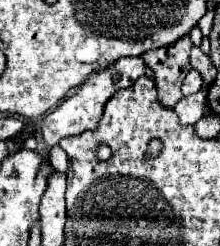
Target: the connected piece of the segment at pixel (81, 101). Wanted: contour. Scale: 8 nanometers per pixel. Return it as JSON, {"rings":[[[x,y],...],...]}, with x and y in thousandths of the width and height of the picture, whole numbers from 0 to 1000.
{"rings":[[[568,232],[541,240],[532,256],[514,256],[514,272],[486,272],[477,289],[459,289],[450,305],[414,305],[405,329],[386,329],[386,346],[368,346],[368,362],[314,394],[305,411],[286,411],[250,451],[232,451],[223,467],[205,467],[191,488],[186,528],[195,565],[223,598],[259,589],[286,557],[314,549],[359,549],[386,524],[423,524],[441,516],[441,492],[459,476],[468,427],[486,419],[486,402],[532,370],[532,362],[568,362],[586,346],[605,346],[632,313],[659,305],[659,256],[641,232]]]}

